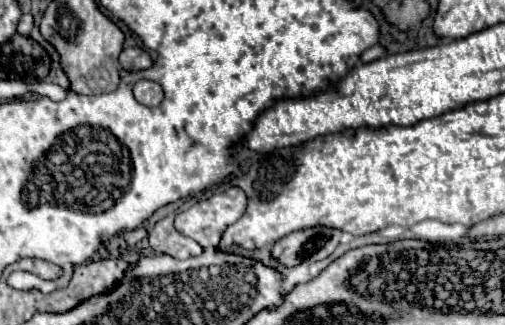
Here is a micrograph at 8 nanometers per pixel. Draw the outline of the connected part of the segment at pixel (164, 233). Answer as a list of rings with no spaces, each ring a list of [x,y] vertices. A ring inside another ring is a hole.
[[[170,213],[154,225],[154,229],[148,235],[150,247],[158,253],[166,253],[176,259],[188,259],[200,255],[204,249],[194,239],[188,239],[174,229],[174,215],[176,213]]]

